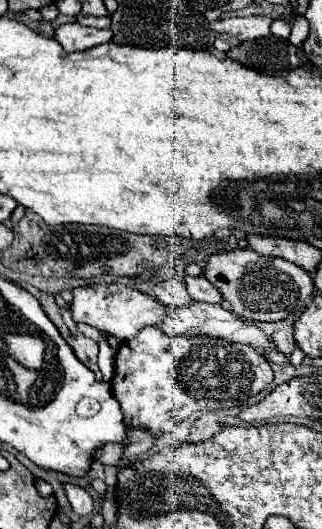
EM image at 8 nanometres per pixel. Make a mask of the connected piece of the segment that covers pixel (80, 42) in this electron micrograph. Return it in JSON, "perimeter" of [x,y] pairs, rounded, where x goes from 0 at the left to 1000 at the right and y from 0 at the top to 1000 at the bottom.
{"perimeter":[[[208,43],[171,55],[171,74],[189,81],[189,89],[208,100],[245,100],[245,96],[270,96],[295,85],[345,78],[351,59],[345,55],[283,55],[245,43]]]}

